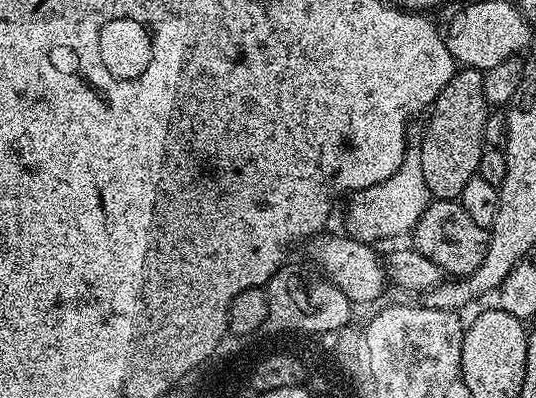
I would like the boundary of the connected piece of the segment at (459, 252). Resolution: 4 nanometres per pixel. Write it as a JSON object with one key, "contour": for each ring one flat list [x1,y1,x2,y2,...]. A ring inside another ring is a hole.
{"contour":[[430,199,427,210,423,210,419,222,413,227,411,244,419,254,423,254,423,258,431,258,431,262,435,262,442,273,460,278,479,270,483,254,487,254,489,232,471,222,457,200]]}

